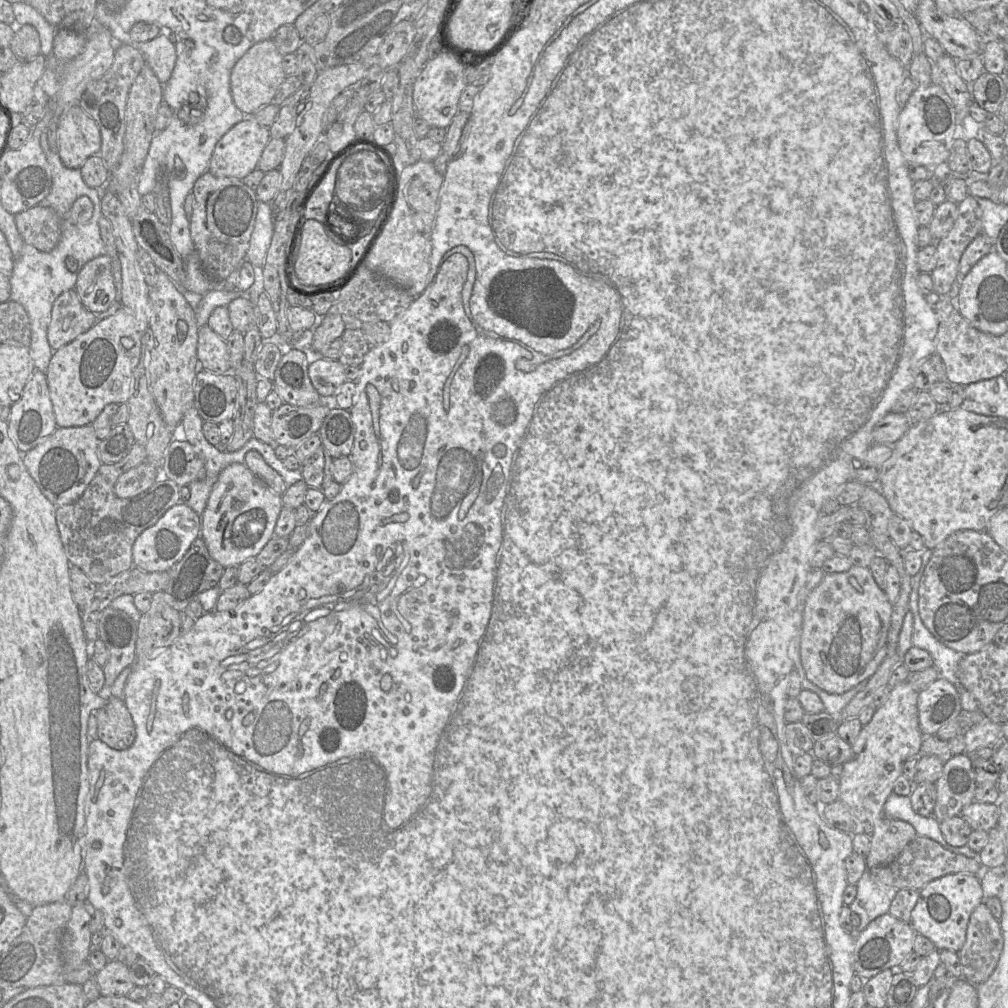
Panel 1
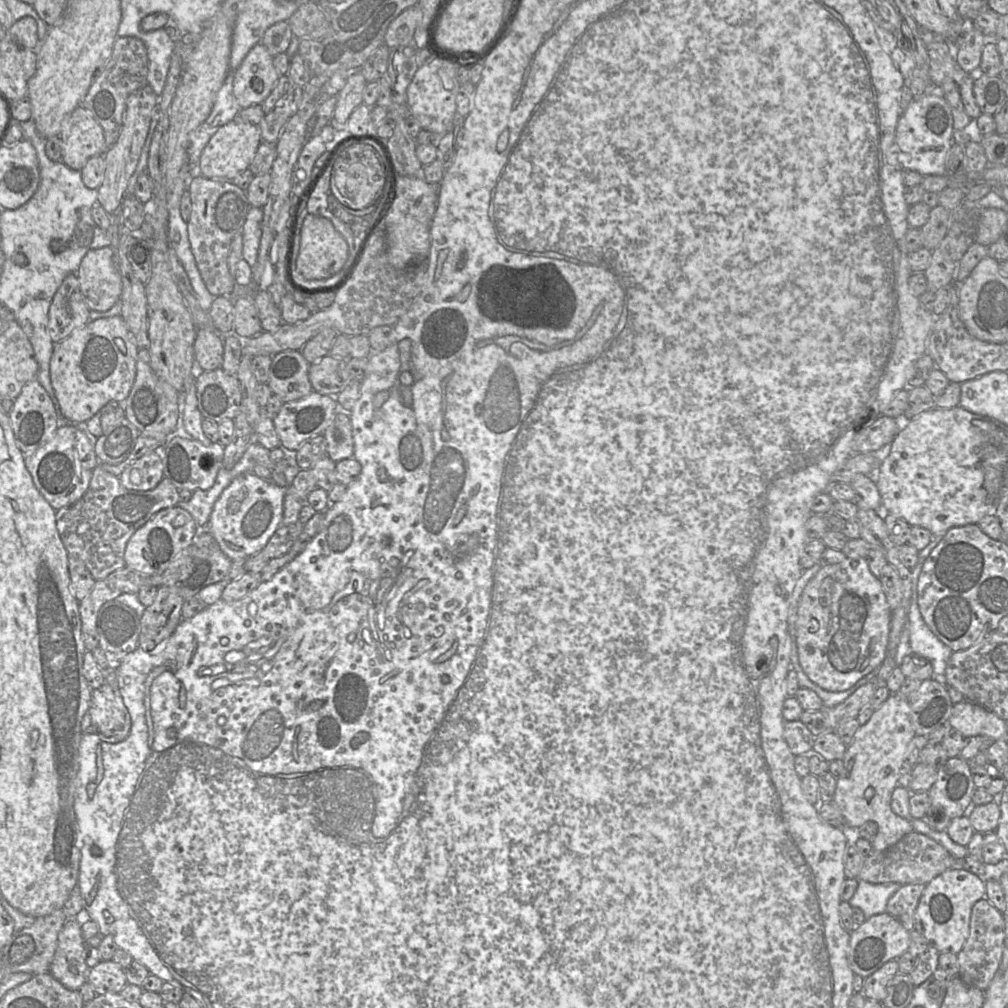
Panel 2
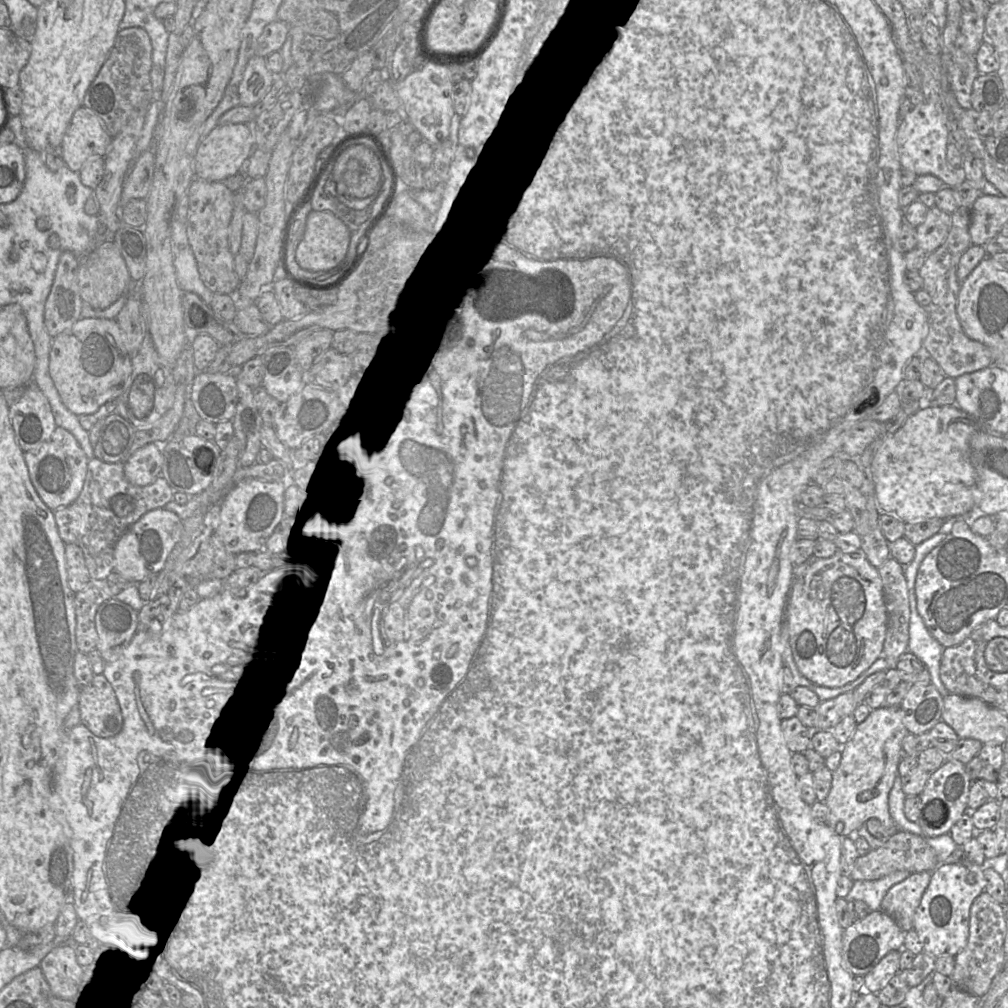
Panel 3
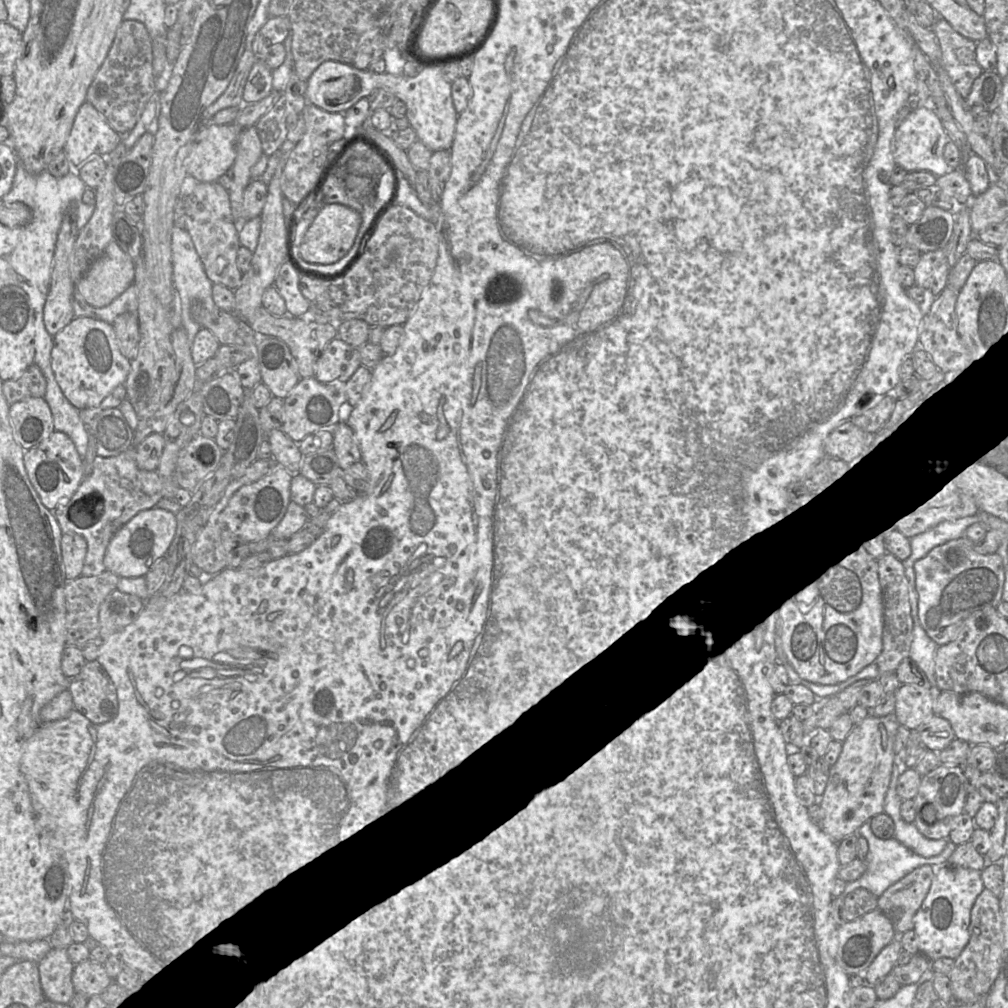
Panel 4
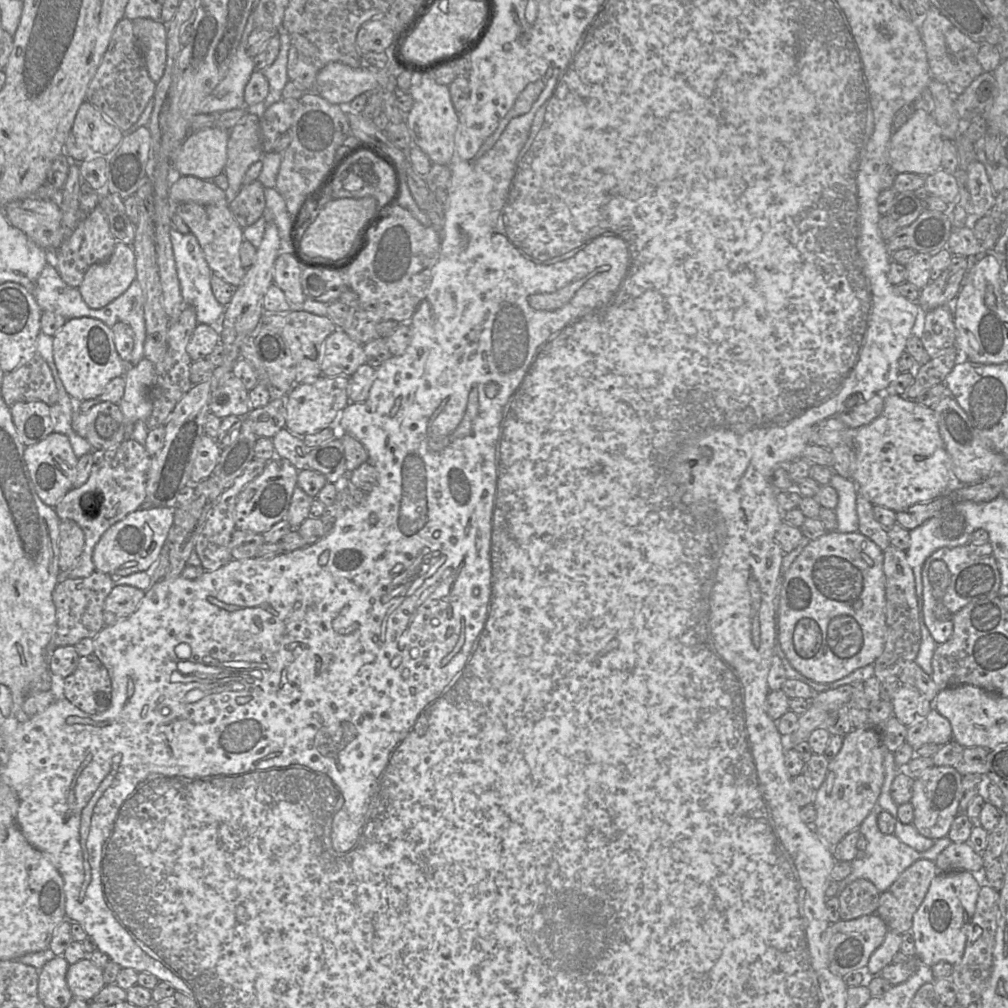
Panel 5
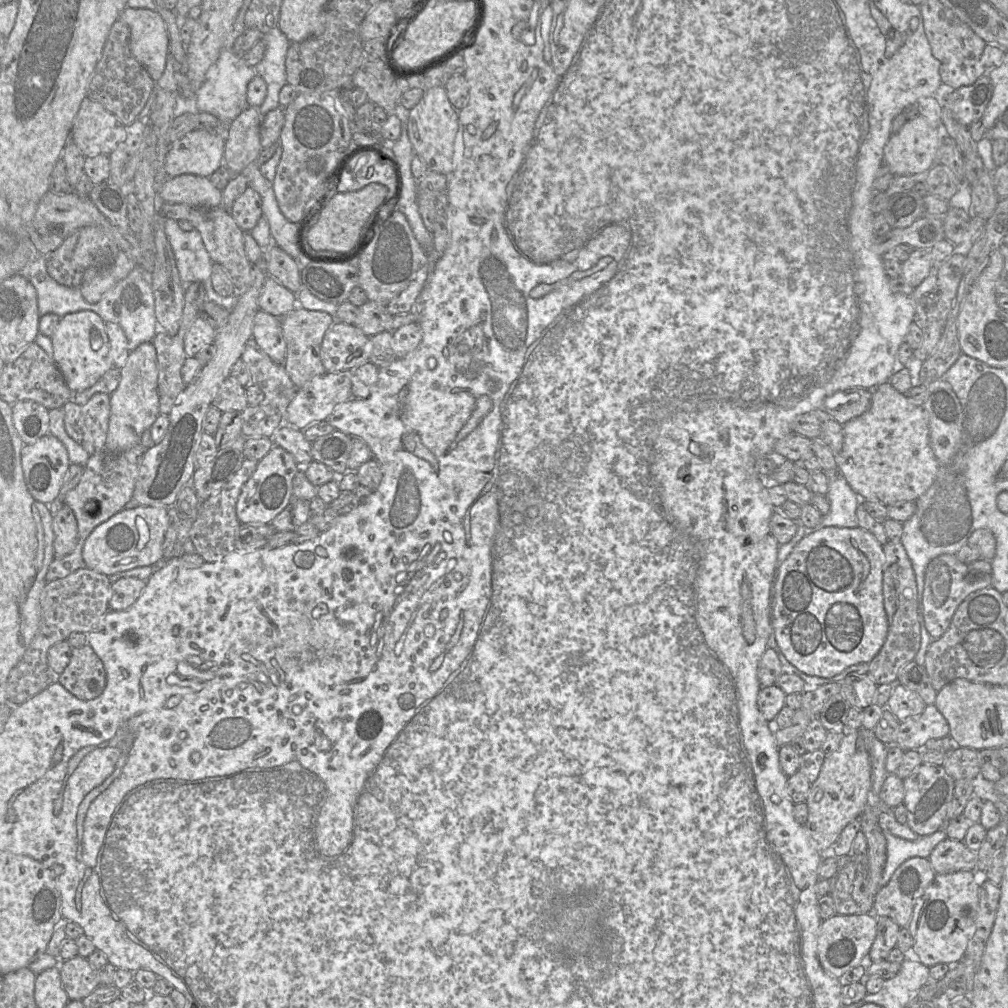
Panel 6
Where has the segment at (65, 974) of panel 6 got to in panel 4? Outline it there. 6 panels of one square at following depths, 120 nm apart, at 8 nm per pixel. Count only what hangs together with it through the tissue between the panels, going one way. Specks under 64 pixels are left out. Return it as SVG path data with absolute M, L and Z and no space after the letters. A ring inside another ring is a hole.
M89 959L74 966L72 975L74 990L88 998L100 996L113 981L103 964Z

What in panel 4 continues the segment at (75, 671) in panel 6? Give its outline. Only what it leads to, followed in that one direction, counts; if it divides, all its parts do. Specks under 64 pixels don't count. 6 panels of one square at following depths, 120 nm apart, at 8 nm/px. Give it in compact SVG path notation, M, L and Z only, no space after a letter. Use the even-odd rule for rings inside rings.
M98 660L86 662L81 672L69 679L74 710L90 722L103 725L118 714L118 693L106 669Z

